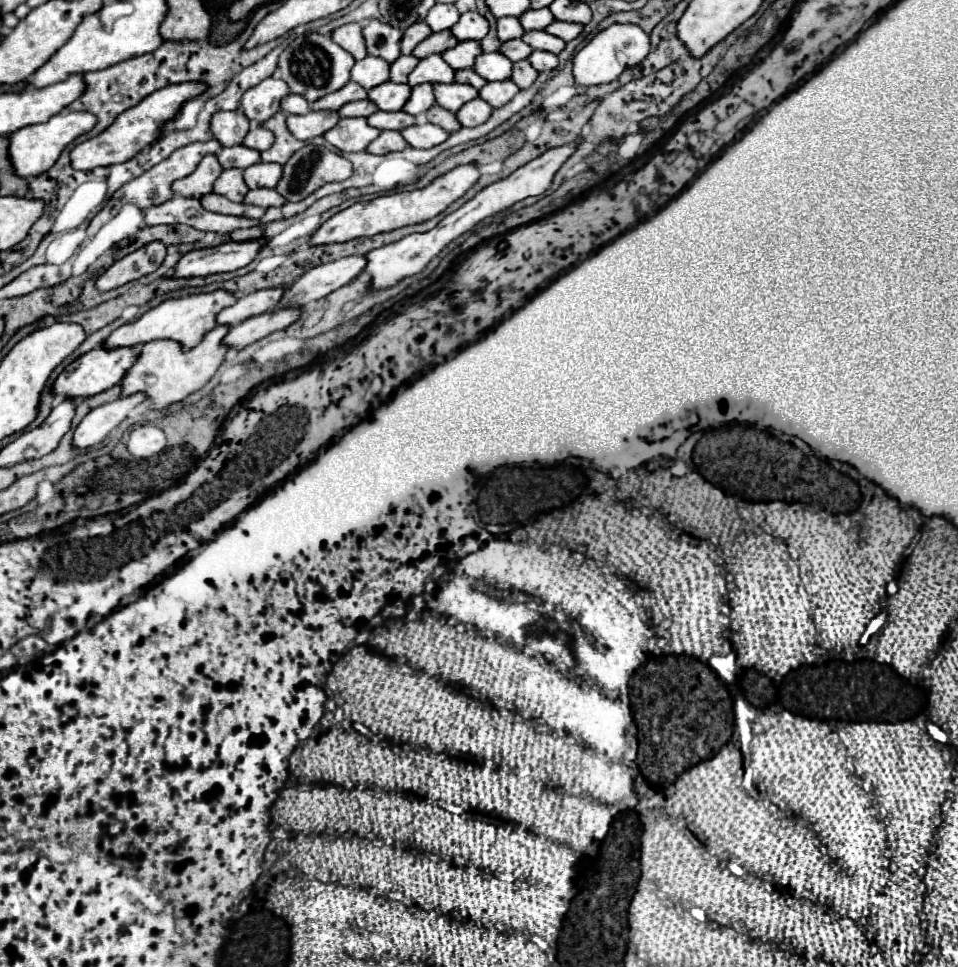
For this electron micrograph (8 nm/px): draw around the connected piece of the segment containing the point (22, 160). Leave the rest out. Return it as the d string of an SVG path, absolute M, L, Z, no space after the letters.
M62 110L60 114L52 116L48 122L32 124L22 130L16 130L14 134L10 134L10 150L8 150L16 174L22 178L30 178L30 176L40 176L40 174L48 172L54 166L54 162L60 158L62 150L70 142L74 142L78 136L82 136L84 132L90 132L96 122L98 122L98 118L94 118L94 114L90 114L90 112Z

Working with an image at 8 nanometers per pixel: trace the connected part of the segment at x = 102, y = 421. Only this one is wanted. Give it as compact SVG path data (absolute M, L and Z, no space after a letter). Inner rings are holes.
M134 394L128 398L116 398L114 402L94 408L76 426L74 436L72 436L72 446L78 450L86 450L100 444L110 434L110 430L114 430L126 418L126 414L134 406L138 406L142 400L144 400L144 394Z

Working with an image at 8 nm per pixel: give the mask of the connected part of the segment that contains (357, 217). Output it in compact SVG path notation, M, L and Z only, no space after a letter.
M466 164L466 166L456 166L454 170L446 172L444 176L436 178L430 186L422 190L412 190L412 192L398 192L390 196L378 196L368 202L356 202L350 208L338 212L332 216L328 222L324 222L308 240L310 246L326 246L326 244L338 244L338 242L348 242L356 238L366 238L374 236L380 232L390 232L396 228L412 226L418 222L426 222L440 212L444 212L454 200L458 200L472 184L478 180L478 166L476 164Z

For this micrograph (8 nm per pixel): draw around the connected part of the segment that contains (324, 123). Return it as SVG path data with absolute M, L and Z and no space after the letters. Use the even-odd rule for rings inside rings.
M320 110L320 112L308 112L304 116L288 116L286 124L288 124L288 130L298 140L310 140L310 138L322 136L324 132L334 128L338 120L340 120L338 112Z

